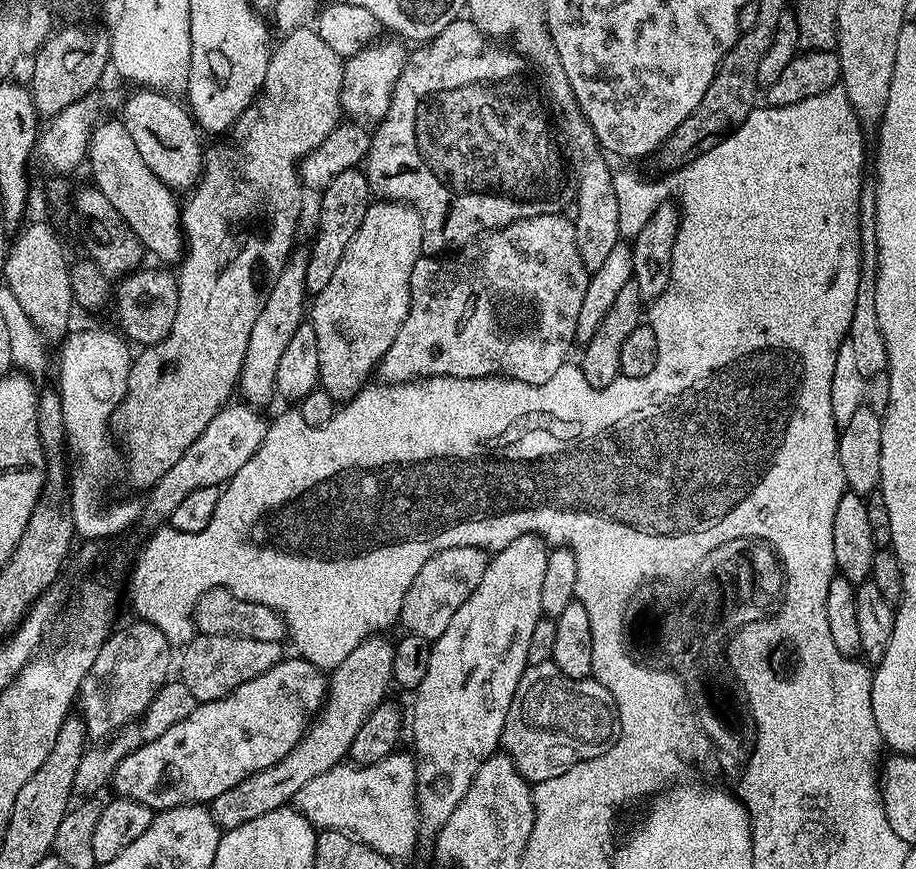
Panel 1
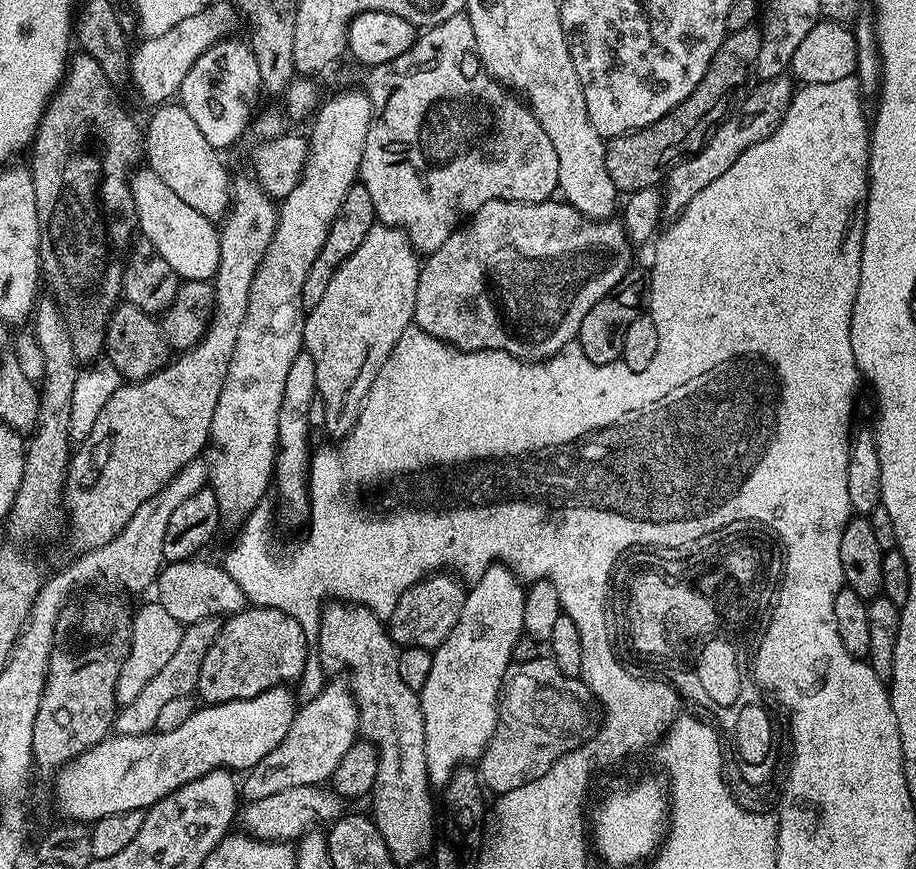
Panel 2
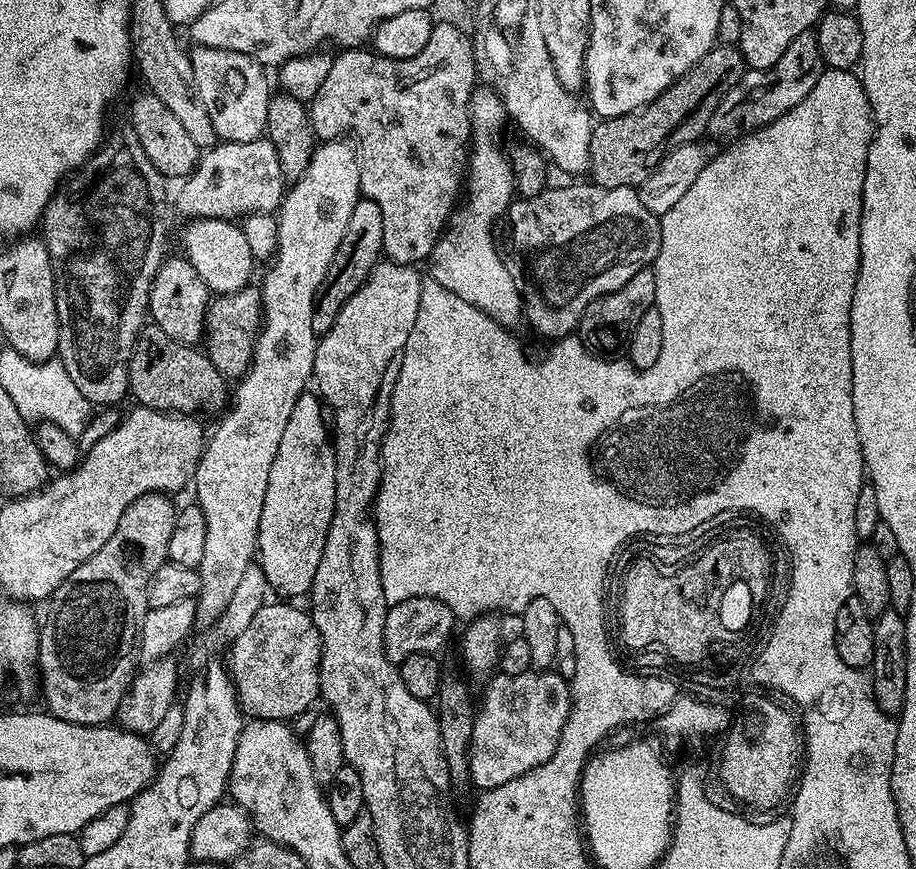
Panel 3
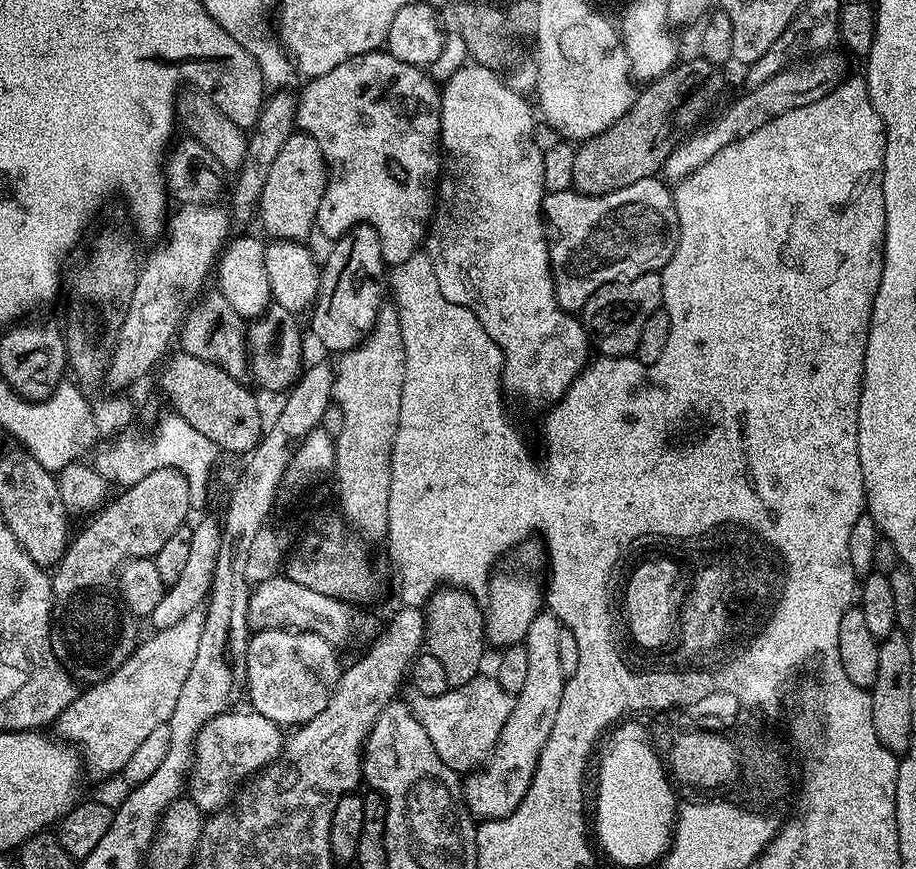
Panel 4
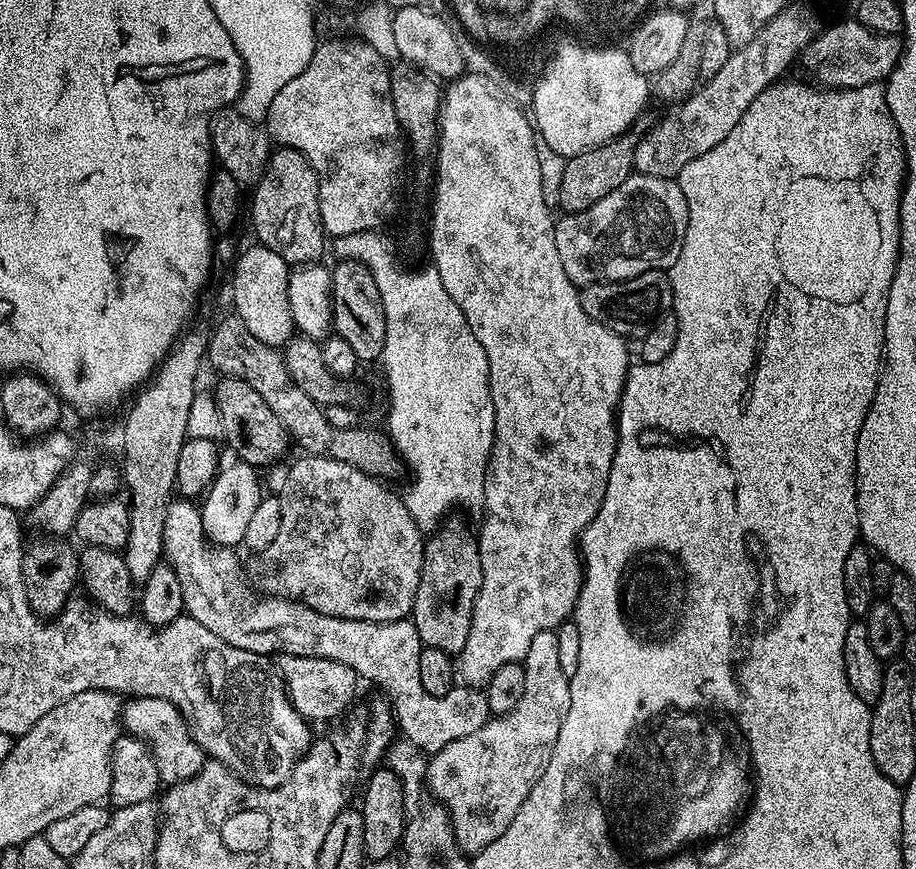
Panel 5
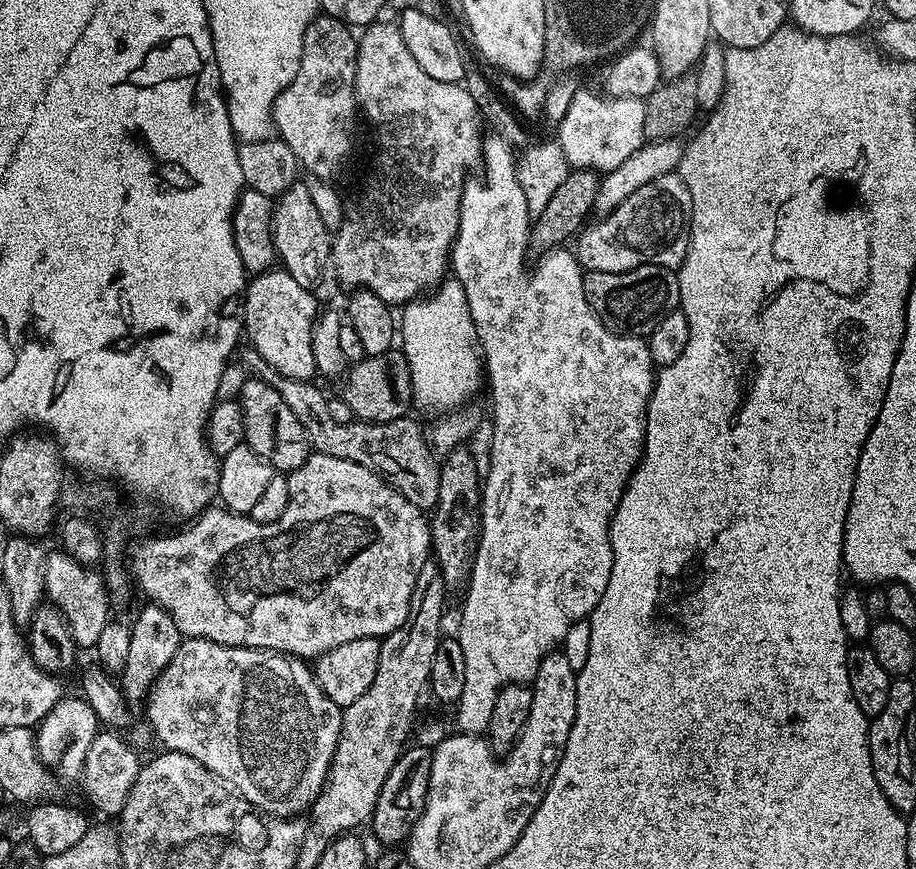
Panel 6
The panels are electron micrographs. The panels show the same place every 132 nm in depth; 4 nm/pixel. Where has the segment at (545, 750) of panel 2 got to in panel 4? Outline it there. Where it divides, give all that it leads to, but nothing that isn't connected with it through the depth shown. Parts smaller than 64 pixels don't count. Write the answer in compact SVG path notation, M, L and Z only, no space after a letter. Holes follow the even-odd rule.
M492 674L476 676L462 686L449 688L446 694L427 696L413 691L409 696L406 703L414 718L422 722L422 730L438 750L438 758L458 774L475 772L492 755L514 703L513 693L502 690Z

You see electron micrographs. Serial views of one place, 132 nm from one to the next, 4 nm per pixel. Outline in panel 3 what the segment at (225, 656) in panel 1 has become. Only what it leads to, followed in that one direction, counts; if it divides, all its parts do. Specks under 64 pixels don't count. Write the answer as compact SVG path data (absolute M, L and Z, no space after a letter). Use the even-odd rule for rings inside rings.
M265 602L261 609L258 610L254 618L251 619L250 626L233 641L227 649L228 660L226 659L226 667L229 676L232 678L232 684L236 687L236 700L240 704L240 710L245 717L255 718L257 720L282 720L285 722L291 721L291 716L300 716L315 700L320 696L320 635L314 626L311 615L307 611L304 612L300 608L295 608L295 603L292 602L276 602L280 604L272 604L273 602Z

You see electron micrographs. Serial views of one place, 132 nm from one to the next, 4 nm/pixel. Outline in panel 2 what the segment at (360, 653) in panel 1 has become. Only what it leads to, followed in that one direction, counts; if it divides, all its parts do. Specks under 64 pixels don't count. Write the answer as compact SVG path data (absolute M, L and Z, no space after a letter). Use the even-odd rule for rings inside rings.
M332 678L328 685L317 694L313 700L308 700L296 709L294 722L290 722L290 730L286 730L286 738L262 762L253 768L247 769L245 780L242 780L242 796L245 801L267 798L269 794L278 794L278 790L290 790L294 786L323 785L331 781L334 770L338 770L338 762L350 750L352 743L358 738L360 732L360 708L356 699L352 697L349 681L344 678Z

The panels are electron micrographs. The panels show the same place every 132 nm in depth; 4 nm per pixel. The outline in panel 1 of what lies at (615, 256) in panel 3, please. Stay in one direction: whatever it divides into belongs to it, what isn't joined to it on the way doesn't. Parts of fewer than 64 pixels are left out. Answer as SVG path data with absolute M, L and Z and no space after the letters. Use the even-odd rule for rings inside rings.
M551 212L541 214L534 218L519 220L505 228L498 228L491 232L483 233L479 238L463 248L453 251L451 254L441 258L436 254L422 254L418 262L414 262L414 270L410 274L410 310L406 314L406 322L402 322L402 330L398 330L398 338L394 338L394 346L386 350L386 354L378 365L378 376L383 383L399 384L410 380L419 380L430 376L453 376L453 374L470 374L470 334L474 332L478 336L478 330L486 330L486 322L506 322L508 320L508 379L526 382L527 384L541 384L550 382L558 371L569 359L568 351L576 340L576 326L578 324L578 313L582 310L582 298L586 294L588 267L582 262L576 245L576 225L571 219L568 220L564 214Z

